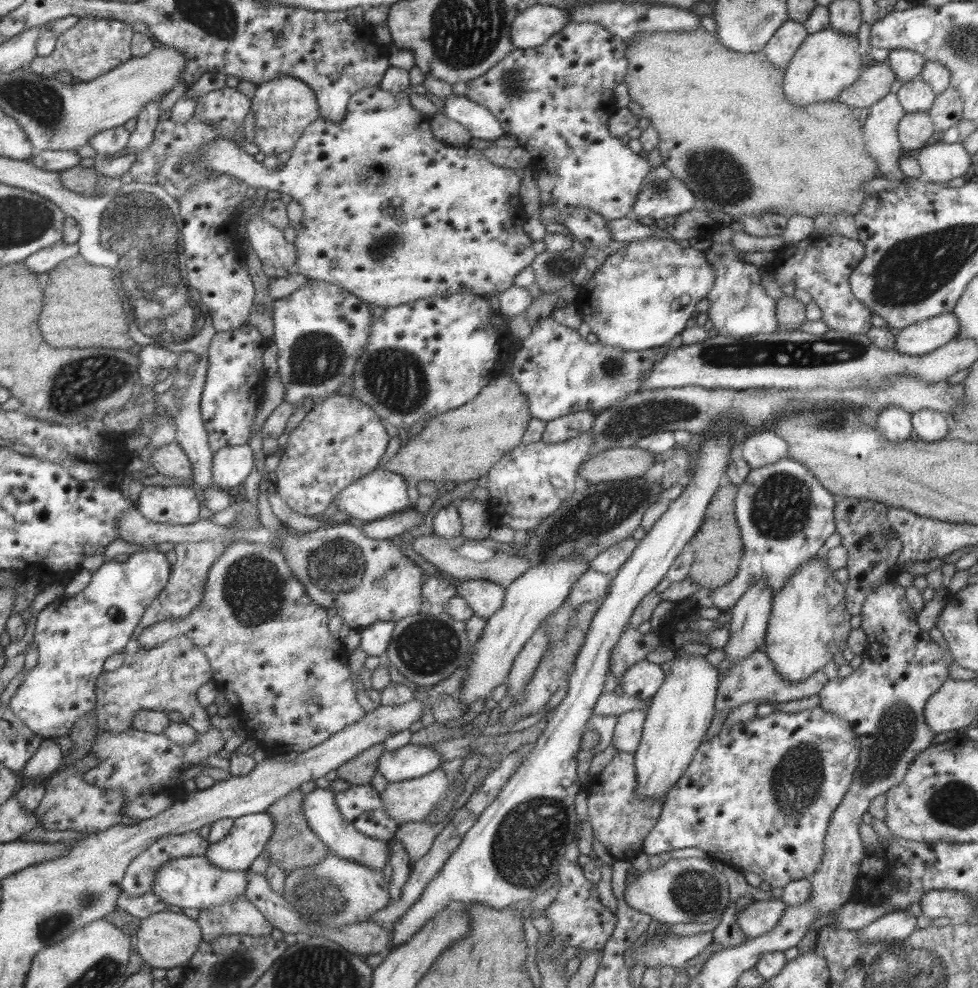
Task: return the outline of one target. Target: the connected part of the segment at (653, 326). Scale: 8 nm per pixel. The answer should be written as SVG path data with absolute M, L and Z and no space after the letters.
M649 237L629 241L613 251L595 271L585 285L578 287L575 305L582 322L589 326L597 341L605 346L618 346L623 350L647 350L670 344L685 328L685 321L695 312L694 308L713 284L714 272L704 259L703 251L693 247L682 248L673 239Z

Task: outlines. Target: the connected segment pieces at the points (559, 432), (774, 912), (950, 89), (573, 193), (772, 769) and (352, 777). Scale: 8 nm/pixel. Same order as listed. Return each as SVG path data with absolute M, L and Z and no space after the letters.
M578 411L548 420L545 423L540 442L543 444L559 444L592 430L593 412Z
M779 898L756 902L754 900L746 908L735 913L735 924L747 938L761 936L769 932L779 921L780 915L787 908Z
M947 85L945 90L934 95L932 105L927 111L936 131L943 132L957 125L957 121L962 118L962 100L957 87Z
M569 23L565 28L552 37L549 37L543 44L533 48L513 48L501 60L498 60L493 67L488 68L483 74L475 78L466 80L464 96L471 102L476 102L484 106L501 123L503 134L514 136L519 147L523 147L533 158L540 160L537 162L539 175L535 176L535 184L539 190L539 204L546 206L552 204L556 210L556 220L562 222L564 216L573 212L576 208L588 208L591 212L599 213L599 216L609 220L623 218L627 216L636 197L636 192L640 187L640 182L644 176L654 168L651 168L646 160L639 157L638 153L633 152L626 144L622 144L617 137L612 137L608 131L609 117L617 109L613 101L613 90L621 83L626 74L627 59L624 57L626 42L615 36L601 25L595 23Z
M819 707L801 710L795 713L786 714L780 711L773 711L767 716L758 717L737 724L721 725L721 729L715 736L711 736L696 748L688 767L683 771L679 780L671 786L664 794L664 801L661 805L660 815L657 817L653 828L643 840L642 852L645 855L657 855L659 853L683 848L697 848L704 851L708 858L719 860L727 867L739 870L740 872L752 872L761 878L761 882L772 888L784 888L793 880L810 879L817 871L821 857L823 857L823 838L826 833L831 815L841 802L843 795L847 792L853 778L853 771L858 763L860 744L857 734L853 732L850 724Z
M381 743L372 744L369 749L365 749L357 756L338 766L335 775L351 785L370 784L371 777L376 771L377 757L383 750Z

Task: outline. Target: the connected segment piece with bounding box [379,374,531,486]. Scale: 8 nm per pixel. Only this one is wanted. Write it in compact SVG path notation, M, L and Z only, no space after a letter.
M500 374L493 381L487 383L487 386L469 403L449 410L449 412L443 412L441 415L432 416L421 432L411 436L405 446L398 448L389 460L379 467L400 474L408 486L417 486L422 481L433 483L437 480L448 480L461 483L473 480L473 478L478 479L487 474L491 466L506 452L521 443L530 418L527 397L519 391L517 383L511 379L510 374Z

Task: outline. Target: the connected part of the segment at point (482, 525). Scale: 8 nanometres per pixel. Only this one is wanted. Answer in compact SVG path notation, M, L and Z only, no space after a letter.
M463 498L457 508L462 522L461 536L463 539L481 540L489 536L491 522L486 512L486 504Z

